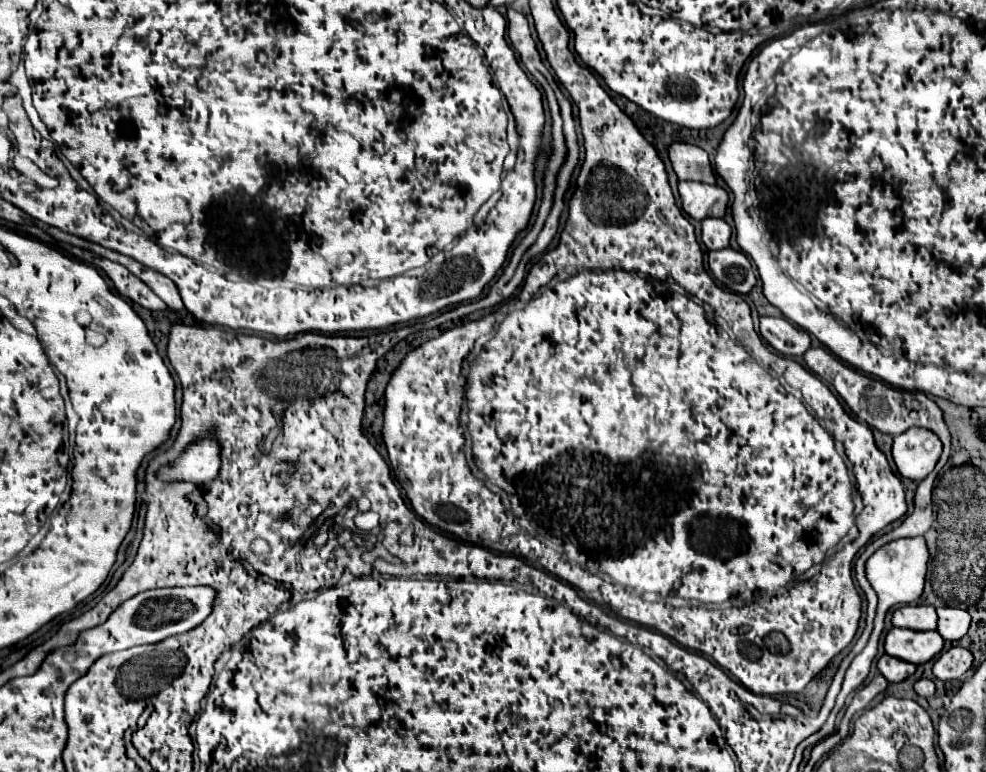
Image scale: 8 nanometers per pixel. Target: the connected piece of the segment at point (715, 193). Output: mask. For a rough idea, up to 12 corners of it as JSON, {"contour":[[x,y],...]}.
{"contour":[[681,181],[683,211],[697,221],[725,217],[719,185]]}

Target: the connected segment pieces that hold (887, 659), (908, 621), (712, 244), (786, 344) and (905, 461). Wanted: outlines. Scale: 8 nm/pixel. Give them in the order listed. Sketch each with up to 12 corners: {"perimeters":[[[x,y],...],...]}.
{"perimeters":[[[883,655],[877,669],[889,683],[911,677],[917,665]],[[905,605],[893,613],[895,627],[937,629],[931,605]],[[705,219],[701,239],[707,249],[729,247],[725,219]],[[761,317],[761,335],[785,357],[811,347],[805,331],[779,317]],[[911,427],[893,441],[897,471],[921,481],[935,469],[941,439]]]}

